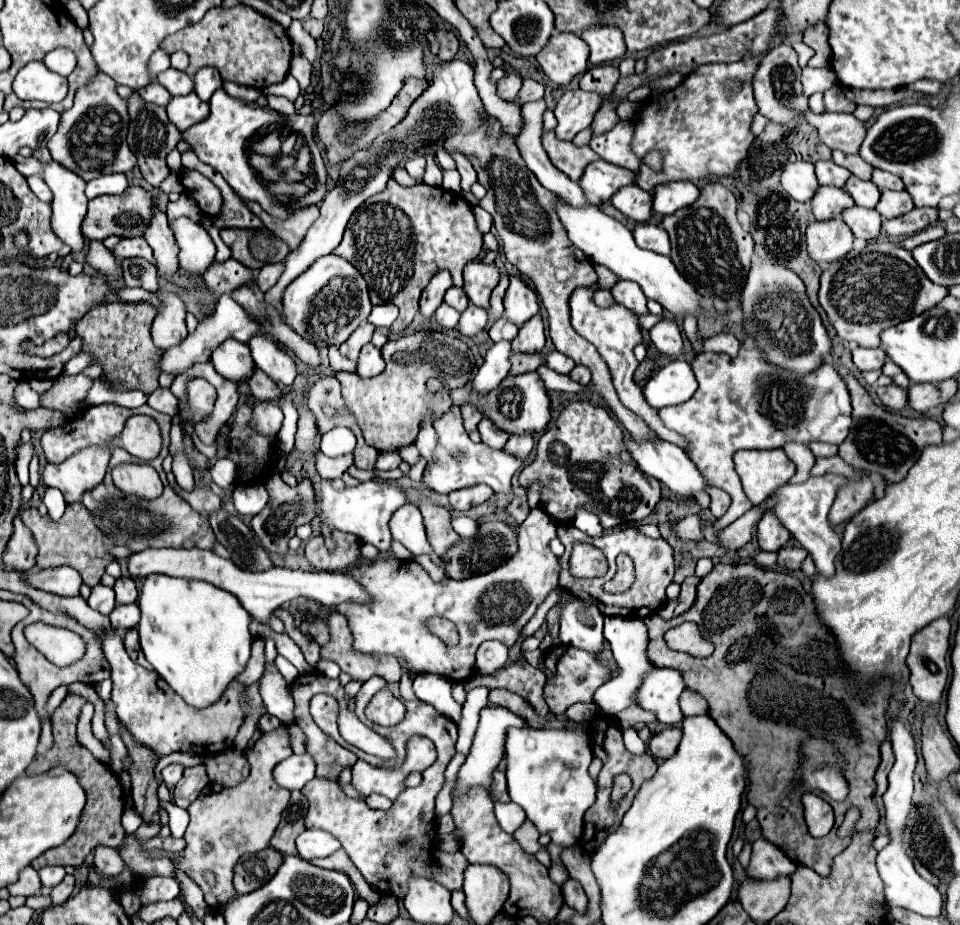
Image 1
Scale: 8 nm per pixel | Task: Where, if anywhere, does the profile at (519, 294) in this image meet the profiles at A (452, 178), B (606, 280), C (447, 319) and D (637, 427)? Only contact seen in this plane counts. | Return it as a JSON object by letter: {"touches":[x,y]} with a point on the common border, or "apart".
{"A":"apart","B":"apart","C":"apart","D":{"touches":[535,292]}}

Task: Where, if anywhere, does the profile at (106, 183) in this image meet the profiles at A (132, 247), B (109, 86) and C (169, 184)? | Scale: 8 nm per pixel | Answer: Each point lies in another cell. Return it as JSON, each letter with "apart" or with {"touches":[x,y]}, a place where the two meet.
{"A":"apart","B":{"touches":[104,174]},"C":"apart"}

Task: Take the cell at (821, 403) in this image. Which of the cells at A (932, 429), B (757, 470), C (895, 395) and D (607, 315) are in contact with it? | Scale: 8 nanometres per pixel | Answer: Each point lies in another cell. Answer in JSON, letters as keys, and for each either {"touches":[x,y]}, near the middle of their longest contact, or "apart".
{"A":{"touches":[851,406]},"B":{"touches":[738,473]},"C":"apart","D":{"touches":[672,429]}}

